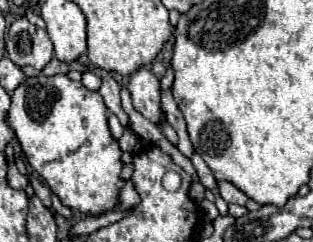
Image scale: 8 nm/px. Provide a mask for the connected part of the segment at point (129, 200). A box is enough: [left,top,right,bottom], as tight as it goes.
[114,179,140,210]

